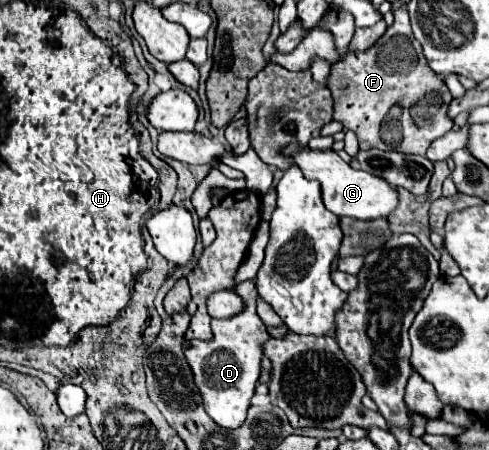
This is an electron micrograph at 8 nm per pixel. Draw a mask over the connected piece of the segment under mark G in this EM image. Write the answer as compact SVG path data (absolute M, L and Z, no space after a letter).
M293 142L281 148L281 154L289 156L293 164L303 172L305 178L317 180L321 184L323 204L335 216L351 216L351 218L369 220L369 218L383 218L385 214L389 214L389 210L397 208L397 192L385 180L353 170L333 150L311 150Z

